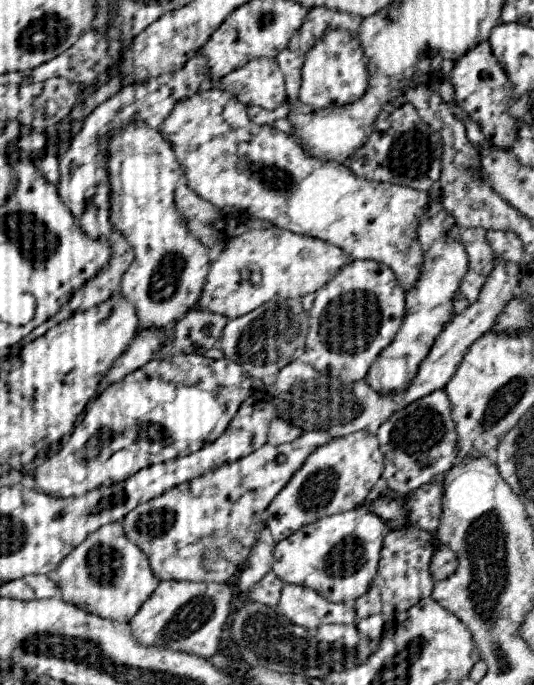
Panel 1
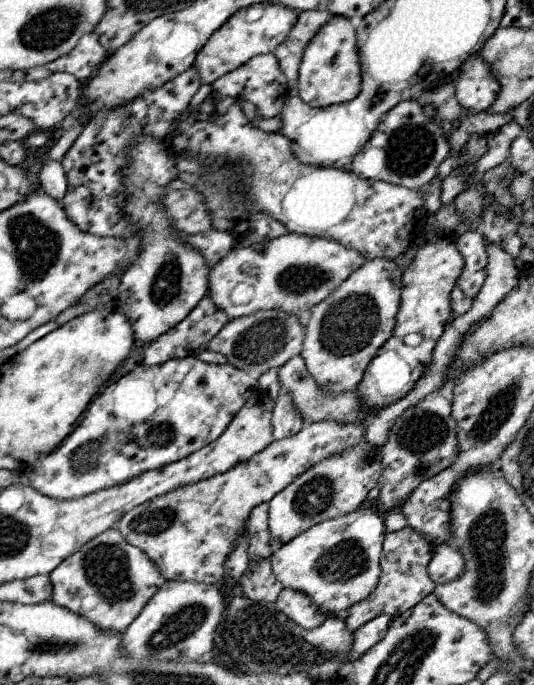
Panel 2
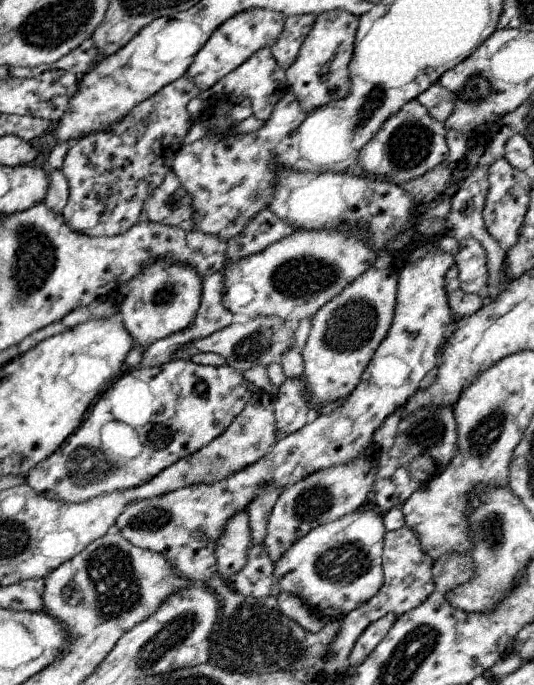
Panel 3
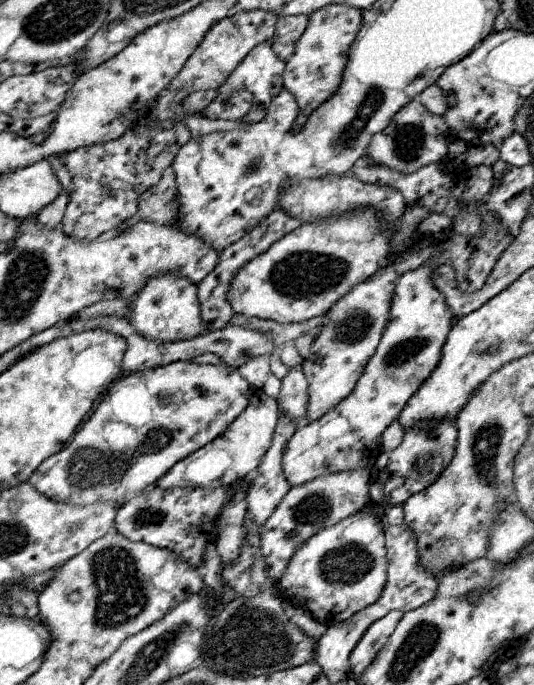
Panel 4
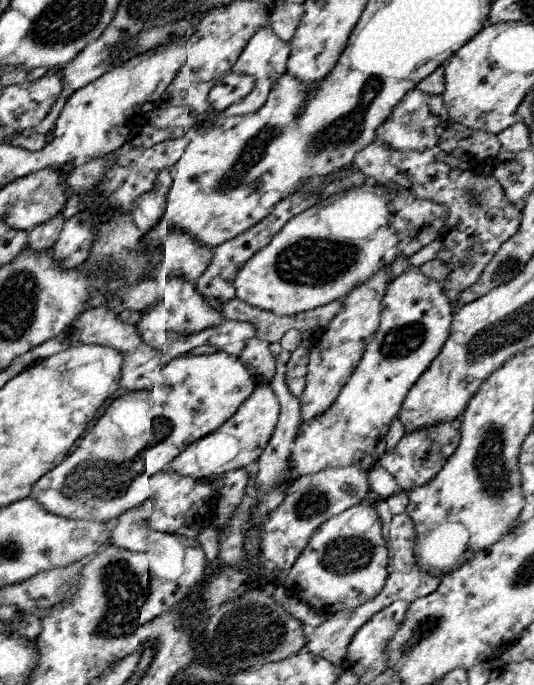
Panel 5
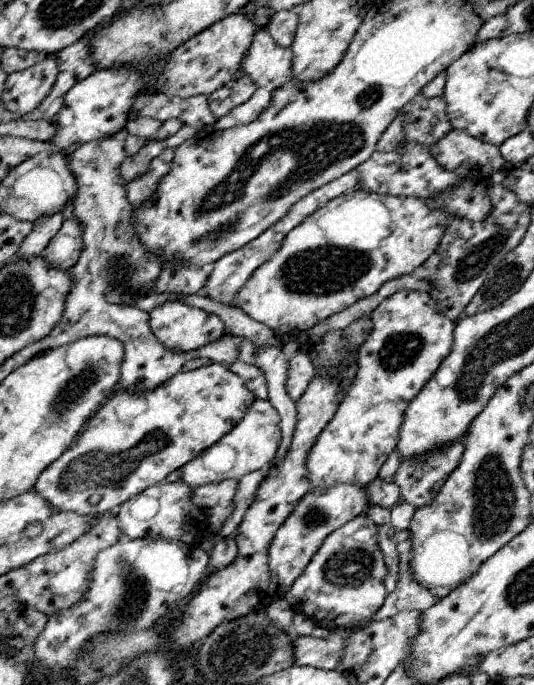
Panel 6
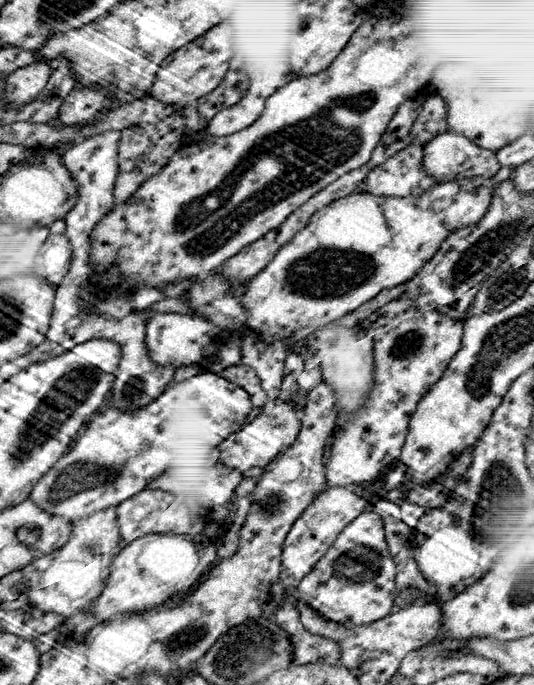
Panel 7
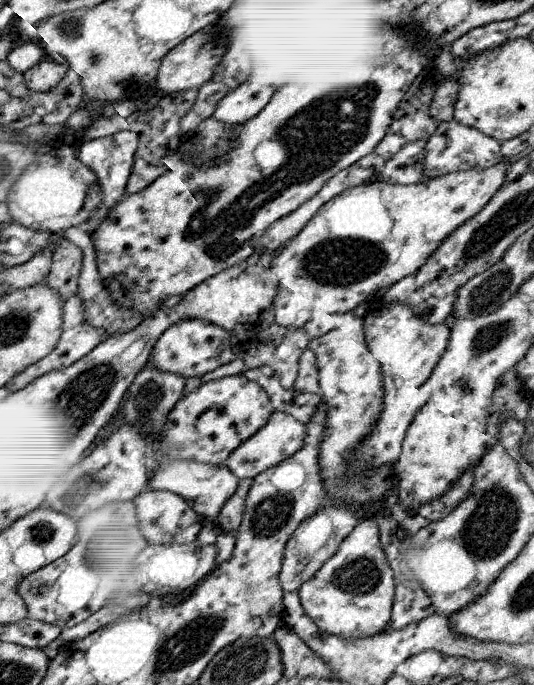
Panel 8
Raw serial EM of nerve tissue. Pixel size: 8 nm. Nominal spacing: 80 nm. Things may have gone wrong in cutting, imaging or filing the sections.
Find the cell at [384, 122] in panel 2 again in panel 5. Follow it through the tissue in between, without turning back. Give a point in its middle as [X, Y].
[417, 122]

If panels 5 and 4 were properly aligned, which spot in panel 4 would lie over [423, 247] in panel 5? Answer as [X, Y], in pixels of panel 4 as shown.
[422, 258]

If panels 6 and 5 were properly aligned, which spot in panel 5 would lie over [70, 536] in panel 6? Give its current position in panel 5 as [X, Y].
[69, 547]

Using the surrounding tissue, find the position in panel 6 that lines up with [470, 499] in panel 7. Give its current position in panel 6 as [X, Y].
[462, 504]

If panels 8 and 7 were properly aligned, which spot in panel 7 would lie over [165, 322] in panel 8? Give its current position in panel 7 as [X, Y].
[151, 322]

